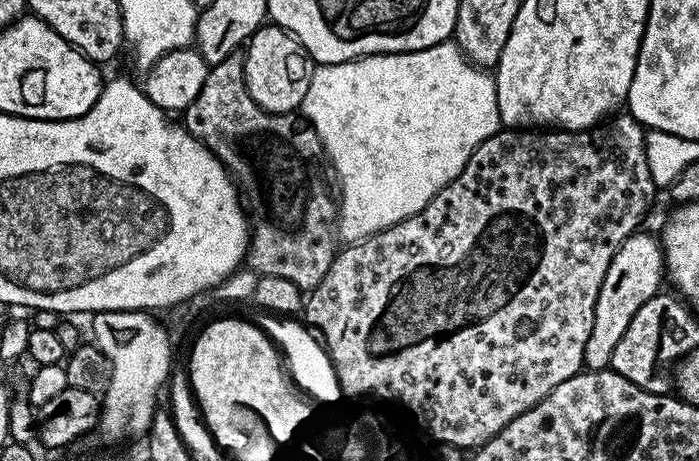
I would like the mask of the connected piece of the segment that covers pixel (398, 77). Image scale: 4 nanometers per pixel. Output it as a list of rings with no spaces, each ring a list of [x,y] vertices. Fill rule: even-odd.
[[[445,42],[435,44],[426,50],[417,52],[386,52],[379,56],[362,56],[359,60],[347,60],[341,64],[322,64],[313,71],[310,78],[310,86],[306,90],[306,98],[302,105],[303,115],[306,117],[312,129],[318,134],[323,151],[332,159],[336,167],[336,176],[340,179],[340,196],[338,192],[338,232],[345,241],[359,242],[383,228],[394,226],[410,214],[418,214],[426,202],[430,202],[450,183],[458,173],[466,166],[470,154],[486,138],[501,131],[500,111],[498,110],[498,98],[496,97],[496,81],[485,69],[477,68],[472,61],[465,58],[463,52],[455,43]]]

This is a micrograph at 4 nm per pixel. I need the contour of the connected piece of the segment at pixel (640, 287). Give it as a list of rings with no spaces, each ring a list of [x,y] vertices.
[[[637,230],[627,236],[622,246],[614,254],[610,266],[606,270],[606,278],[602,278],[602,290],[598,290],[598,302],[594,310],[594,330],[590,334],[590,342],[586,342],[585,365],[592,370],[604,370],[612,363],[614,346],[626,334],[626,326],[630,326],[630,318],[638,314],[638,310],[651,296],[661,291],[660,279],[666,276],[664,267],[664,250],[659,239],[647,236],[644,230]]]

